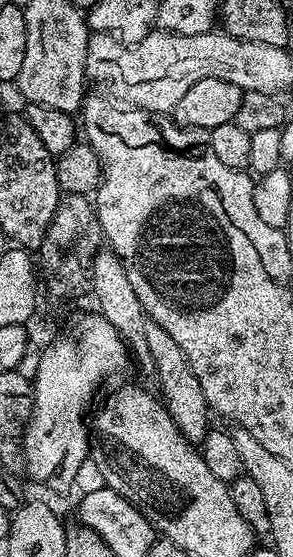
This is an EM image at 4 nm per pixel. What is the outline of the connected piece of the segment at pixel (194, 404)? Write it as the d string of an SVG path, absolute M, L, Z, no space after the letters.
M147 321L144 333L148 339L148 352L152 352L152 360L156 363L154 378L162 389L160 398L166 411L189 442L201 444L212 428L212 411L206 402L204 388L200 388L200 380L196 380L196 372L192 372L192 364L188 364L188 356L184 356L184 348L180 348L180 344L176 344L176 340L172 340L172 336L155 322Z

